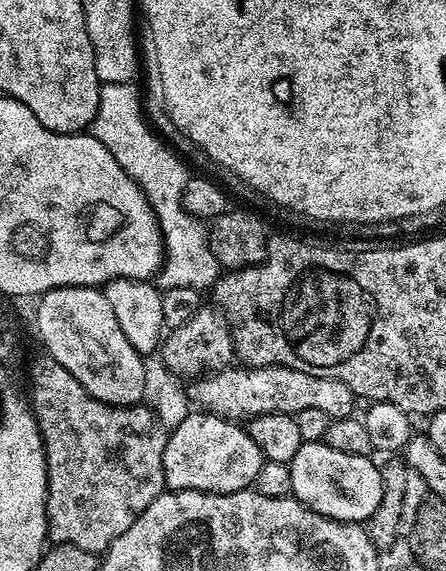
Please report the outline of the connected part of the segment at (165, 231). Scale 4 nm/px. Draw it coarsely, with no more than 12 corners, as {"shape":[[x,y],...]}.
{"shape":[[134,82],[102,84],[92,134],[138,184],[164,249],[162,288],[213,289],[188,173],[146,125]]}

